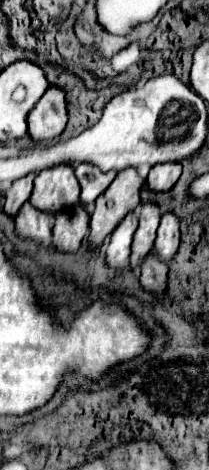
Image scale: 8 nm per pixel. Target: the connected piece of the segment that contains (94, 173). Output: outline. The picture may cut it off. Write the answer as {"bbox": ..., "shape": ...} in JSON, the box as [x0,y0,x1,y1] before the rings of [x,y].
{"bbox":[74,163,116,205],"shape":[[[80,163],[80,165],[74,165],[74,173],[78,177],[78,183],[80,183],[80,201],[82,205],[92,205],[96,201],[96,197],[114,181],[116,177],[116,171],[108,171],[108,173],[102,173],[98,167],[94,165],[88,165],[88,163]]]}

